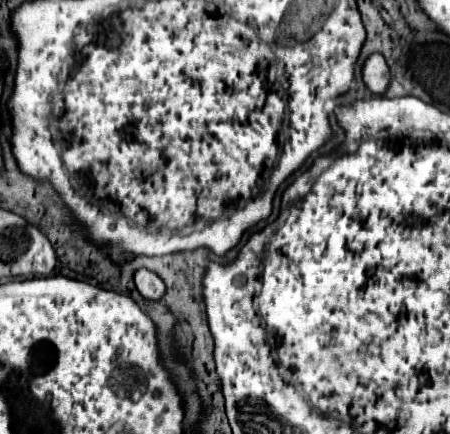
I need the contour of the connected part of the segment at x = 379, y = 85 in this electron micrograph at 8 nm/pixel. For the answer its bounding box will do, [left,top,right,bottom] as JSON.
[363,53,391,95]

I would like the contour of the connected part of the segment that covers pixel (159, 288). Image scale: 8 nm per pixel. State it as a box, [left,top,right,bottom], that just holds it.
[135,269,165,301]

